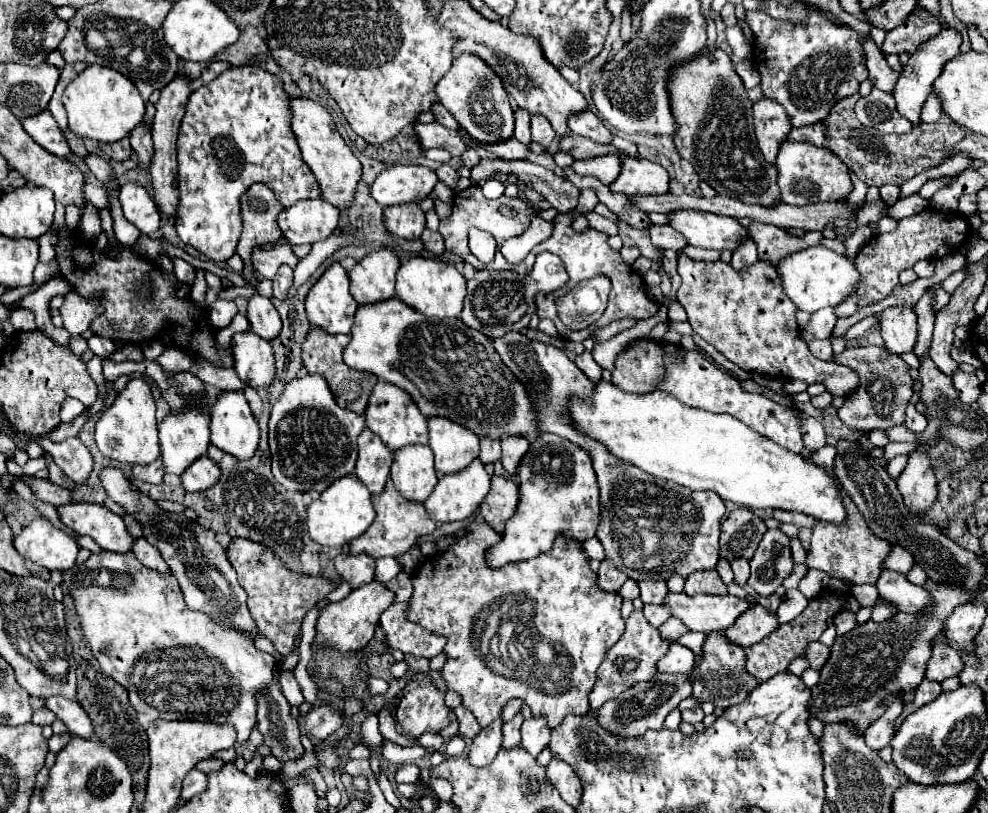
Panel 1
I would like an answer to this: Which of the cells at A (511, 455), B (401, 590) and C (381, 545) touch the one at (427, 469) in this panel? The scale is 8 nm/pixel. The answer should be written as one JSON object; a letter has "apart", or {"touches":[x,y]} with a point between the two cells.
{"A":"apart","B":"apart","C":{"touches":[401,495]}}

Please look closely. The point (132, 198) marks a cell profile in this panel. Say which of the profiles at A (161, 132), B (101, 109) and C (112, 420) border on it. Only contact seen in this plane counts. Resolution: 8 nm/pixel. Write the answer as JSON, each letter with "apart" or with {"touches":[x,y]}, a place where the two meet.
{"A":{"touches":[155,203]},"B":"apart","C":"apart"}

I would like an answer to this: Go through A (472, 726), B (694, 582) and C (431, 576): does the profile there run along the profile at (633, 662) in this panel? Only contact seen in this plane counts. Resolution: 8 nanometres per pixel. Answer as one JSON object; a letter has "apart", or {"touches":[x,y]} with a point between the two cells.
{"A":"apart","B":"apart","C":{"touches":[600,664]}}

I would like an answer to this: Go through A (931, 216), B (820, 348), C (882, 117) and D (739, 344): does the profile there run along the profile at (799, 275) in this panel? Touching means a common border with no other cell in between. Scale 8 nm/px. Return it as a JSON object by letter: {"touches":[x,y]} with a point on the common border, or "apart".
{"A":{"touches":[856,286]},"B":"apart","C":"apart","D":{"touches":[784,290]}}

